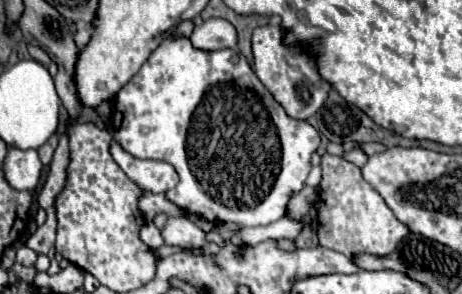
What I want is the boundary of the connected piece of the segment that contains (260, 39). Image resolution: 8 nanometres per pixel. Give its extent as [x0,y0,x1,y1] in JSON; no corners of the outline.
[253,26,331,120]

